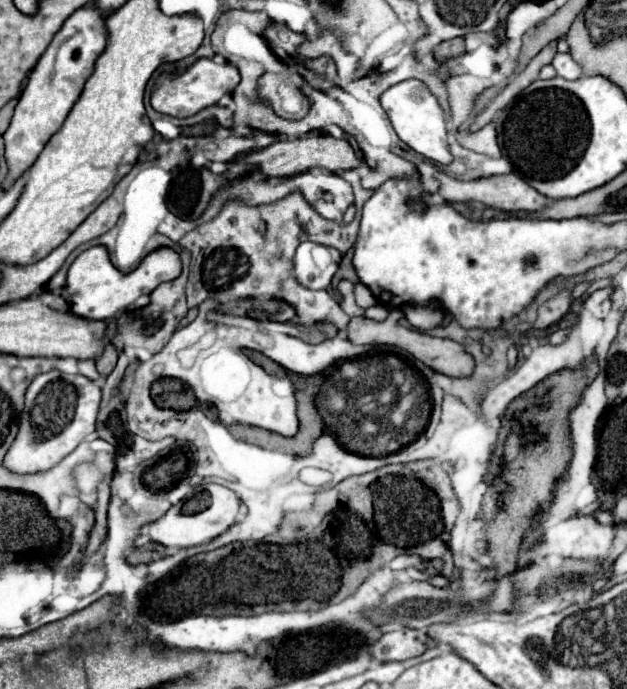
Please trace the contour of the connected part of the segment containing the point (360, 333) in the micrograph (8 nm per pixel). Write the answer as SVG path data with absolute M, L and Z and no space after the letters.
M358 317L358 319L352 319L350 321L350 327L348 327L348 339L352 343L360 343L360 345L392 345L392 347L400 347L404 351L408 351L410 355L414 355L416 359L420 359L424 365L432 367L434 371L438 373L444 373L448 377L470 377L474 373L474 357L456 341L450 341L450 339L438 339L438 337L432 337L432 335L426 335L426 333L420 333L420 331L414 331L414 329L408 329L408 327L402 327L390 319L378 323L378 321L372 321L372 319L366 319L366 317Z

